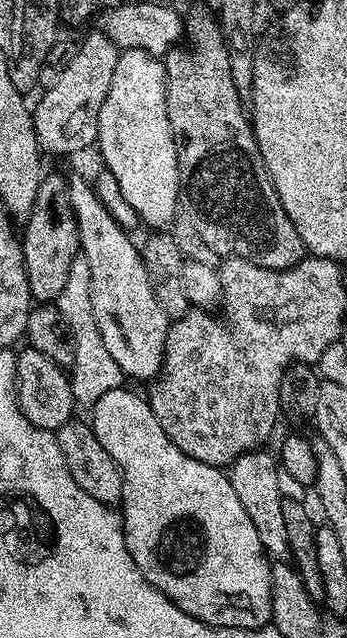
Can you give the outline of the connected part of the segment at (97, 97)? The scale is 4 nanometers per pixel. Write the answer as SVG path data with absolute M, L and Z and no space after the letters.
M105 33L87 35L80 39L75 60L71 60L71 64L63 68L59 80L40 95L42 98L37 107L32 107L31 113L37 142L46 155L77 154L96 143L99 112L103 108L103 100L107 100L107 92L111 92L118 53L116 44Z

